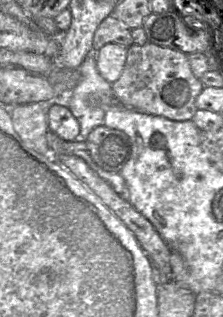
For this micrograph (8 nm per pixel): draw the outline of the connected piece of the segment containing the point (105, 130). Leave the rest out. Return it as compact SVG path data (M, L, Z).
M100 125L85 142L94 163L107 172L120 173L129 160L131 143L123 131Z

